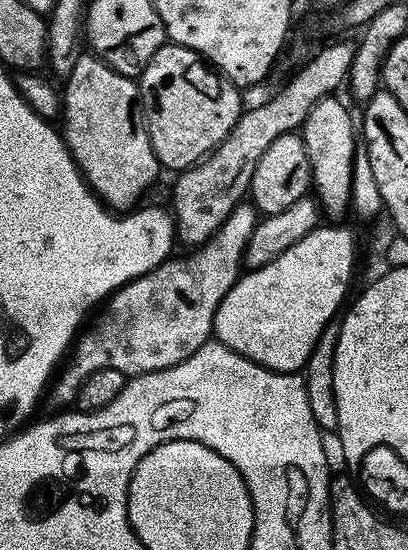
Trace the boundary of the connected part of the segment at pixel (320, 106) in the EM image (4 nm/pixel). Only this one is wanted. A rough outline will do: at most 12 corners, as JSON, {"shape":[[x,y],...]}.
{"shape":[[317,101],[301,128],[314,198],[331,215],[351,201],[348,104]]}

